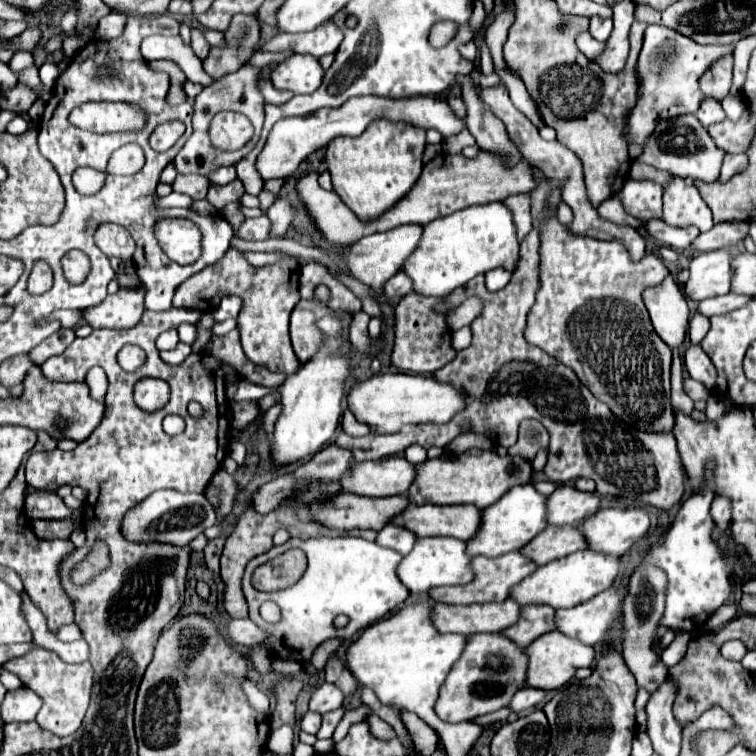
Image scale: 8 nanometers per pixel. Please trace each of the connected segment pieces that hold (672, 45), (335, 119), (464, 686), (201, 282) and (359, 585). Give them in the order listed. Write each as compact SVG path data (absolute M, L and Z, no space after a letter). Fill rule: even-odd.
M648 25L644 33L644 45L636 64L639 82L642 84L642 97L628 115L628 141L642 143L654 131L656 123L662 119L696 113L702 97L698 89L698 77L708 69L712 61L726 53L724 45L698 45L692 39L664 27Z
M358 95L358 97L348 99L342 107L316 111L304 117L302 123L276 123L266 139L262 153L258 155L256 169L260 171L264 181L276 179L276 177L290 177L308 155L326 147L336 137L344 137L344 135L356 137L364 133L364 129L376 119L388 119L392 123L404 121L404 123L410 123L422 129L436 129L442 133L442 137L452 137L466 129L466 121L460 119L446 101L436 99L436 97L392 99L392 97L376 97L376 95Z
M478 633L468 637L460 661L454 663L446 683L440 689L440 697L436 703L438 717L450 723L458 723L508 707L516 689L528 687L528 683L524 681L528 673L526 669L528 655L520 645L516 645L502 633Z
M230 247L228 253L214 265L208 265L200 273L188 277L174 295L176 307L186 309L200 309L202 312L210 312L220 304L222 297L226 295L240 295L244 305L238 317L238 329L242 339L242 349L246 357L262 365L270 371L280 371L286 375L296 373L298 359L290 345L288 335L288 319L296 303L300 301L298 295L298 277L300 277L300 265L292 257L284 257L274 265L254 267L244 257L246 251L240 251L236 247Z
M316 537L316 539L290 539L280 547L272 547L268 553L254 557L244 573L244 581L242 581L242 589L244 595L248 599L248 609L250 609L250 619L254 623L258 623L262 629L272 631L272 635L256 645L254 653L250 655L254 661L254 667L260 673L270 673L272 671L272 657L288 657L284 653L278 653L276 647L276 639L282 639L282 643L294 651L302 651L302 655L294 655L294 659L298 659L300 663L308 663L312 651L326 639L330 637L344 637L350 639L354 637L358 631L370 627L372 623L380 621L386 613L390 613L392 609L396 609L398 605L402 605L410 591L406 589L406 585L402 585L402 581L396 575L396 567L400 565L402 555L396 553L394 549L382 547L374 541L366 541L362 537ZM290 547L298 547L306 553L308 557L308 567L302 575L302 579L282 591L274 591L274 593L262 593L256 591L250 583L252 573L258 565L282 555L284 551L288 551ZM264 601L274 601L278 603L280 611L282 611L282 619L276 623L266 623L258 609ZM344 613L350 621L346 627L336 627L334 619ZM272 649L272 653L268 651Z

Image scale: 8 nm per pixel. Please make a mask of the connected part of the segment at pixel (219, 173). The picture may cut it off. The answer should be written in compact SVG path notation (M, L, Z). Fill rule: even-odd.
M220 167L220 169L212 171L212 173L208 175L208 179L210 179L210 183L214 183L214 185L226 185L226 183L230 183L230 181L236 179L236 169L234 169L234 167Z

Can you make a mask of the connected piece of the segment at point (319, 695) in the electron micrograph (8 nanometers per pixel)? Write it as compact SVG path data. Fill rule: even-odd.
M318 685L312 693L312 699L310 699L310 711L316 711L316 713L328 713L336 707L340 707L344 701L344 693L340 693L340 689L336 689L336 685Z

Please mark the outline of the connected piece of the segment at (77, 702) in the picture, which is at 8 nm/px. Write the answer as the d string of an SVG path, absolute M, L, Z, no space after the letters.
M34 647L28 655L6 661L4 669L16 673L28 689L32 689L36 695L42 697L44 705L36 717L36 723L42 729L48 729L56 735L72 735L82 725L82 719L90 705L90 691L94 683L94 673L90 663L68 665L56 653L46 651L42 647Z

